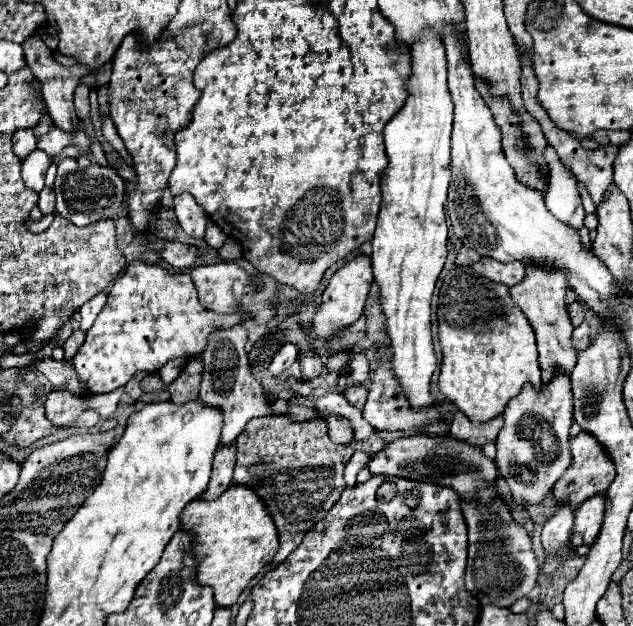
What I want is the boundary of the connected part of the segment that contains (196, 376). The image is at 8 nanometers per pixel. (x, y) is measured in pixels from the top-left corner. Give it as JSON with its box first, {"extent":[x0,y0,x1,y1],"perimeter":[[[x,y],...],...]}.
{"extent":[168,358,202,404],"perimeter":[[[190,358],[178,378],[168,386],[174,404],[184,404],[184,400],[196,400],[202,380],[202,360]]]}

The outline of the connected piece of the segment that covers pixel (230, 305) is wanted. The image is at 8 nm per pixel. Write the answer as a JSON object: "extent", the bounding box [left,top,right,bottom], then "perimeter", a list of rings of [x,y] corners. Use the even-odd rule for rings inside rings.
{"extent":[188,262,278,322],"perimeter":[[[236,262],[196,266],[196,268],[188,268],[188,274],[198,290],[202,306],[212,312],[234,312],[238,306],[244,306],[244,310],[258,322],[268,322],[270,318],[276,316],[276,306],[272,304],[272,300],[276,298],[278,282],[266,274],[250,276]]]}

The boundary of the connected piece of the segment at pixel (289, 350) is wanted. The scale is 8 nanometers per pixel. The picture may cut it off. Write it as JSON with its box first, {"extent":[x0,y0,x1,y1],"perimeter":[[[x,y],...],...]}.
{"extent":[270,344,298,376],"perimeter":[[[284,344],[284,346],[278,350],[278,354],[272,358],[272,362],[270,362],[270,372],[272,372],[274,376],[286,372],[286,370],[294,364],[296,358],[298,358],[298,346],[296,346],[296,344]]]}

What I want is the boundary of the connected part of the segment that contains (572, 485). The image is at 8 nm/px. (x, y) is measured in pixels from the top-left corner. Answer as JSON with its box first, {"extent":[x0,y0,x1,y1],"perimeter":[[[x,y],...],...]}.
{"extent":[554,430,616,508],"perimeter":[[[582,430],[578,436],[570,438],[570,452],[572,462],[568,470],[562,474],[562,478],[554,484],[554,496],[556,500],[560,500],[560,496],[568,496],[568,500],[572,500],[572,508],[578,508],[586,498],[608,490],[608,486],[616,478],[616,468],[614,462],[610,460],[610,454],[598,444],[596,436],[592,436],[590,432]]]}

